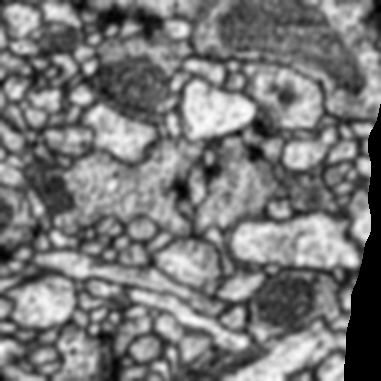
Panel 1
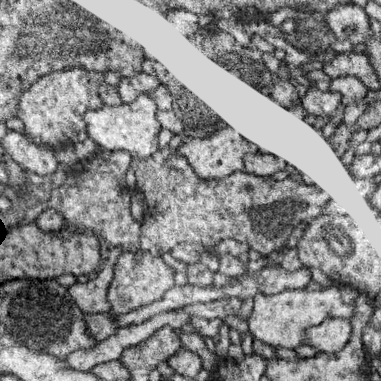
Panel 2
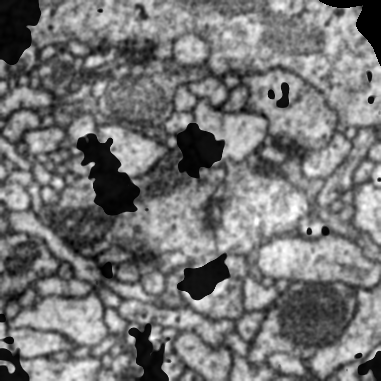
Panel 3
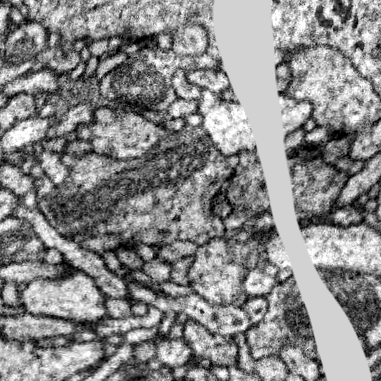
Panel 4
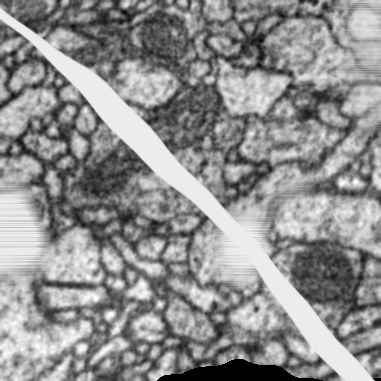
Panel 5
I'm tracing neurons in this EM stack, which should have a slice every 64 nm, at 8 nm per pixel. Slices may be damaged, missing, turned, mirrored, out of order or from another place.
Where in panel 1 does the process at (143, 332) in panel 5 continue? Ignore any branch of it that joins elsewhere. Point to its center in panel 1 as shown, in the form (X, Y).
(145, 349)

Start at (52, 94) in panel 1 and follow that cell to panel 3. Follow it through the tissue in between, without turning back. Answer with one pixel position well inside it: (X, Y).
(40, 141)

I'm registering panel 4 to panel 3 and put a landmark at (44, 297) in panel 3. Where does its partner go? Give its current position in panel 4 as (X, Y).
(28, 283)

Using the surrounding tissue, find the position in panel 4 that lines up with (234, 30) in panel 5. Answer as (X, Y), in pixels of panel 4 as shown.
(213, 64)

